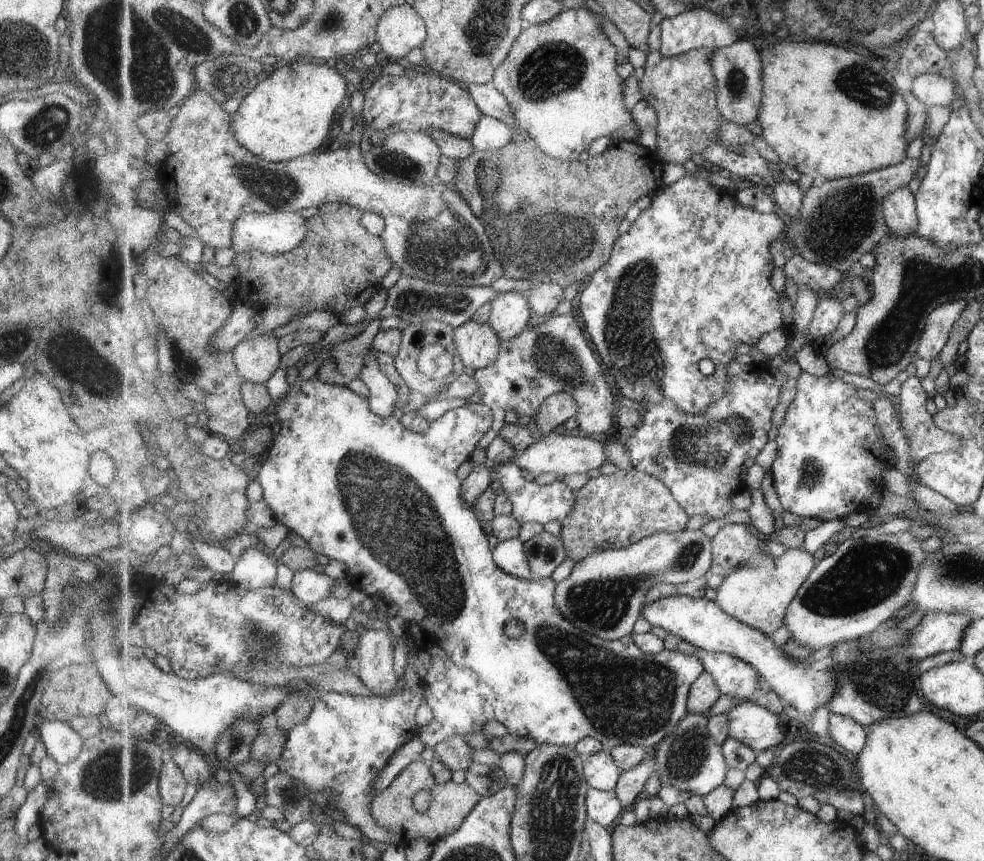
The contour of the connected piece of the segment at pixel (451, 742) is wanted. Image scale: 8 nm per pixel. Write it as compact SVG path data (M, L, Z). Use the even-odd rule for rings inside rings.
M448 736L433 749L435 757L451 772L469 770L473 764L473 750L467 743L466 736Z

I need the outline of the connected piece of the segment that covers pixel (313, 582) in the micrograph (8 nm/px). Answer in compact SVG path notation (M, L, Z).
M305 569L295 573L292 592L307 604L315 604L331 597L333 588L339 583L339 580L331 578L326 572L322 574L314 569Z

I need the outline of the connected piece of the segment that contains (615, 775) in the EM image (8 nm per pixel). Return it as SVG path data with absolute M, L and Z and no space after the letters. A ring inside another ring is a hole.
M606 750L588 757L584 761L584 770L591 788L603 791L616 790L619 778L623 776L623 770Z

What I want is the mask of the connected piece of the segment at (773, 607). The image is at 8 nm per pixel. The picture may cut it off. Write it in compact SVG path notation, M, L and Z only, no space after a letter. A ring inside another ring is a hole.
M804 548L788 549L780 557L773 557L768 552L750 556L743 568L724 578L716 590L714 601L729 616L751 628L761 630L765 636L771 636L778 628L785 625L787 608L795 600L801 586L807 582L819 559L820 557L810 554Z

